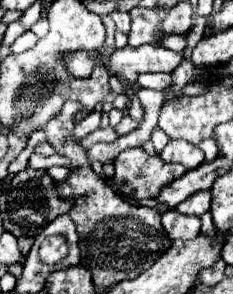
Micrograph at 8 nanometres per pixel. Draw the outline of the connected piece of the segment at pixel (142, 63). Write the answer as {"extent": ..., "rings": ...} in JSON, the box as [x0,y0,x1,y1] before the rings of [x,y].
{"extent":[99,45,183,83],"rings":[[[141,45],[139,49],[117,49],[111,55],[99,55],[99,61],[107,65],[107,69],[125,77],[127,83],[137,83],[137,75],[141,73],[173,73],[177,65],[183,63],[183,55],[169,51],[161,45]]]}

